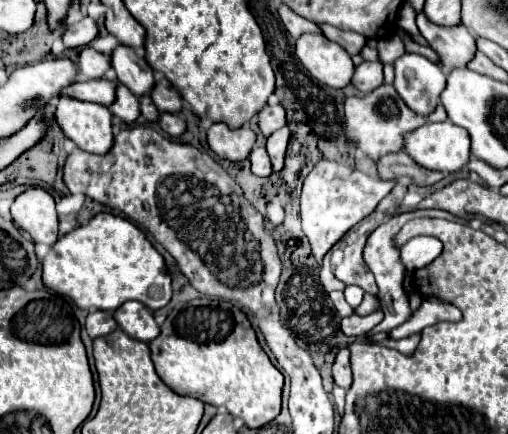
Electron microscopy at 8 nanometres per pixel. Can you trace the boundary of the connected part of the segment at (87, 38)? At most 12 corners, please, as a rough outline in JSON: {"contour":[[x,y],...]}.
{"contour":[[90,16],[68,26],[66,48],[84,48],[98,26]]}

